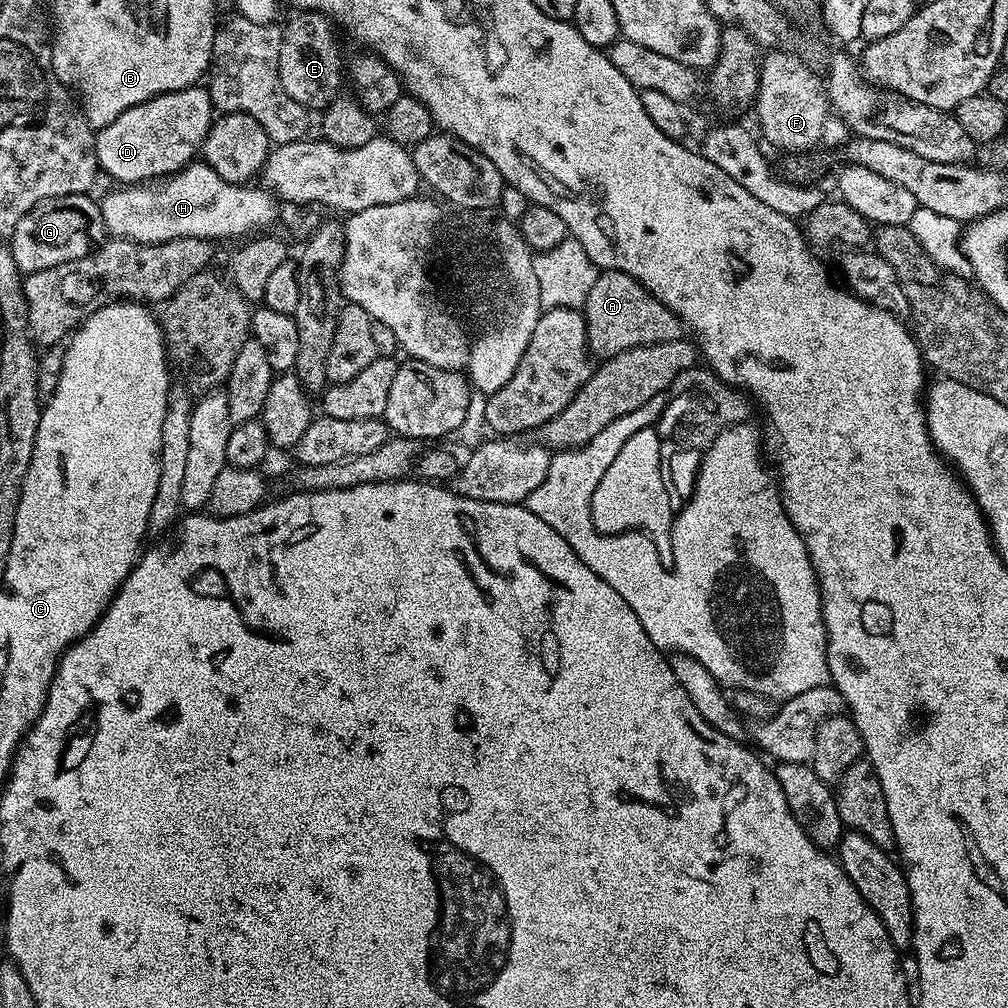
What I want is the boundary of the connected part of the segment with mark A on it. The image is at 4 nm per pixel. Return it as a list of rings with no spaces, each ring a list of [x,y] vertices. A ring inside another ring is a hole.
[[[601,271],[586,296],[582,311],[589,353],[600,362],[638,346],[681,339],[686,332],[679,318],[662,301],[625,272]]]

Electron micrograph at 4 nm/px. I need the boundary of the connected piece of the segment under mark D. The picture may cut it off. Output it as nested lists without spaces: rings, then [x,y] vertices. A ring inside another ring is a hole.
[[[193,86],[167,92],[155,96],[152,100],[142,102],[138,106],[130,106],[114,122],[96,132],[96,162],[101,173],[113,176],[124,186],[139,185],[141,182],[152,182],[157,178],[169,177],[173,173],[182,171],[194,157],[203,149],[204,139],[212,129],[214,109],[208,88]]]

